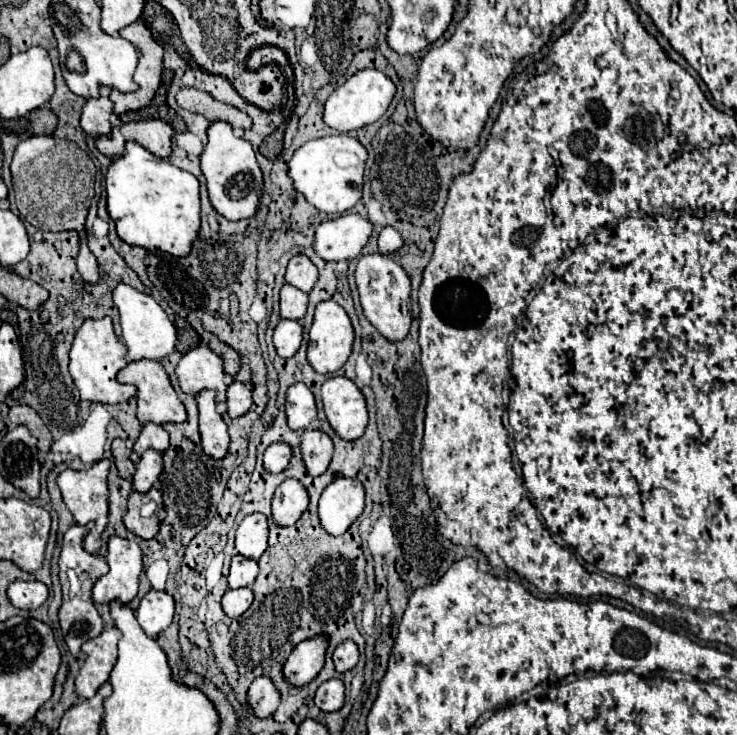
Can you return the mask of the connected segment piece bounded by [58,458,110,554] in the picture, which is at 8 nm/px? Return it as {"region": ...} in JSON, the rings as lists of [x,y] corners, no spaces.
{"region":[[[102,458],[90,470],[78,472],[78,470],[68,468],[58,476],[58,486],[62,490],[64,504],[72,512],[76,524],[90,526],[90,534],[85,536],[83,547],[91,554],[99,552],[101,547],[100,536],[108,524],[108,472],[110,472],[110,460]]]}

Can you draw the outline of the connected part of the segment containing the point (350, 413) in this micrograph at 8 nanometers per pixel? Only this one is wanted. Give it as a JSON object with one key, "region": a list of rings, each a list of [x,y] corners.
{"region":[[[330,376],[322,384],[322,402],[326,418],[340,438],[356,440],[362,436],[368,424],[366,396],[350,378]]]}

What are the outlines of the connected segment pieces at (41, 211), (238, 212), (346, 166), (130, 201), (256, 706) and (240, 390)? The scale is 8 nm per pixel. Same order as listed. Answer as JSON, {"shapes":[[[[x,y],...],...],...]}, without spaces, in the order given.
{"shapes":[[[[38,134],[24,138],[14,152],[12,184],[16,192],[16,206],[22,220],[30,222],[38,230],[78,230],[80,232],[80,254],[78,270],[90,284],[100,280],[100,264],[90,252],[86,242],[86,216],[90,202],[94,200],[94,176],[96,166],[90,156],[72,140],[60,140],[50,134]]],[[[212,122],[208,128],[208,144],[200,156],[200,166],[208,182],[208,196],[216,212],[228,220],[250,218],[258,212],[260,196],[264,192],[264,176],[252,144],[234,134],[234,128],[226,122]]],[[[334,134],[302,144],[294,152],[288,168],[290,178],[294,180],[294,188],[302,192],[312,206],[316,206],[320,212],[336,214],[350,210],[362,198],[366,158],[368,152],[358,138],[348,134]]],[[[136,142],[126,144],[126,154],[116,158],[106,172],[106,194],[108,194],[108,214],[116,222],[118,236],[132,246],[142,246],[148,252],[168,252],[172,256],[188,256],[194,236],[198,236],[200,224],[200,182],[194,174],[176,168],[166,158],[158,158]]],[[[258,676],[252,682],[248,690],[248,704],[260,718],[266,718],[276,712],[280,704],[280,696],[278,696],[278,688],[274,688],[274,682],[268,676]]],[[[234,380],[228,386],[228,394],[226,396],[228,396],[226,404],[228,404],[230,418],[244,416],[250,410],[250,406],[252,406],[252,390],[250,390],[250,386],[246,386],[246,384],[238,382],[238,380]]]]}

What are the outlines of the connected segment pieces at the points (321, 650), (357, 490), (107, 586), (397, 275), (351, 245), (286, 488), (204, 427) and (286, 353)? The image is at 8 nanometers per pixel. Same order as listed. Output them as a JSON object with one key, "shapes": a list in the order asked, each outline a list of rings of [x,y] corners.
{"shapes":[[[[312,636],[292,650],[284,664],[284,676],[290,680],[290,684],[302,686],[318,676],[318,672],[324,668],[328,642],[330,636]]],[[[336,478],[318,504],[320,524],[332,536],[342,536],[364,510],[364,486],[360,480]]],[[[112,536],[108,540],[108,552],[118,554],[108,556],[110,570],[98,578],[98,582],[92,588],[92,596],[100,604],[108,604],[112,600],[128,604],[138,594],[138,582],[142,572],[142,550],[134,540]]],[[[368,254],[362,256],[356,268],[356,284],[360,292],[360,304],[364,308],[370,324],[388,340],[404,340],[410,332],[412,314],[410,314],[410,276],[406,270],[394,262],[390,256]]],[[[344,214],[336,220],[326,220],[316,228],[314,250],[324,260],[352,260],[368,244],[372,222],[360,214]]],[[[286,478],[274,494],[272,500],[272,518],[278,526],[292,526],[306,512],[310,504],[310,494],[304,484],[298,484],[294,478]]],[[[210,390],[200,392],[196,396],[196,402],[200,410],[200,436],[202,436],[204,452],[214,460],[222,460],[230,446],[230,434],[228,434],[228,426],[224,424],[222,416],[216,410],[214,392]]],[[[280,320],[274,328],[274,346],[278,356],[290,358],[302,344],[302,324],[298,320]]]]}

